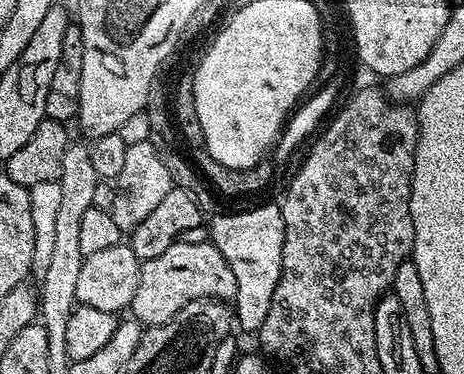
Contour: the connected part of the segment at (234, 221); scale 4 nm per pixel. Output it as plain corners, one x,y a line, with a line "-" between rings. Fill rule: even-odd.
277,204
258,205
243,213
222,213
209,222
208,237
220,255
224,255
228,267
232,267
232,275
236,275
238,293
232,302
232,313
237,328
239,325
244,332
257,334
268,316
268,307
272,307
272,291
276,291
282,270
284,219
281,208

